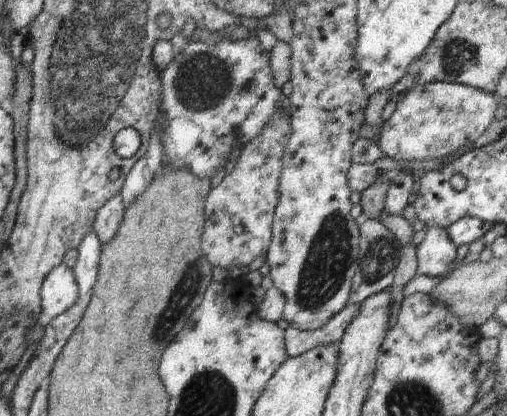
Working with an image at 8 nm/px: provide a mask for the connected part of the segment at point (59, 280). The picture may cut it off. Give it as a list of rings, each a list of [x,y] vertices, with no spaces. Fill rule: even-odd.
[[[61,264],[46,274],[40,290],[42,312],[55,318],[72,307],[79,296],[74,270]]]

